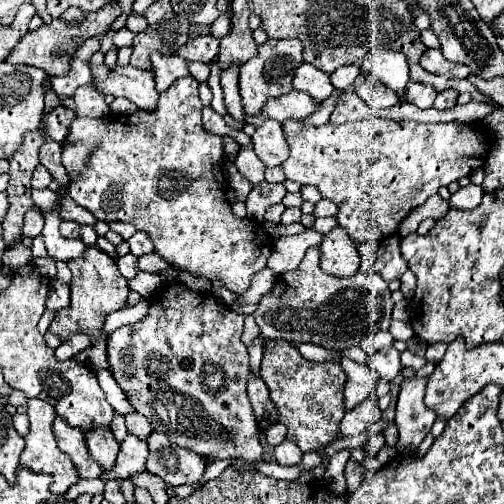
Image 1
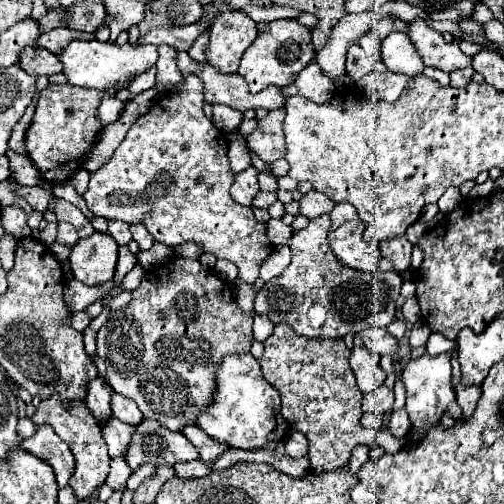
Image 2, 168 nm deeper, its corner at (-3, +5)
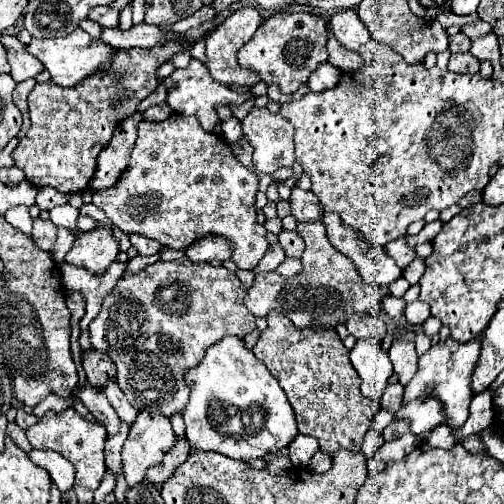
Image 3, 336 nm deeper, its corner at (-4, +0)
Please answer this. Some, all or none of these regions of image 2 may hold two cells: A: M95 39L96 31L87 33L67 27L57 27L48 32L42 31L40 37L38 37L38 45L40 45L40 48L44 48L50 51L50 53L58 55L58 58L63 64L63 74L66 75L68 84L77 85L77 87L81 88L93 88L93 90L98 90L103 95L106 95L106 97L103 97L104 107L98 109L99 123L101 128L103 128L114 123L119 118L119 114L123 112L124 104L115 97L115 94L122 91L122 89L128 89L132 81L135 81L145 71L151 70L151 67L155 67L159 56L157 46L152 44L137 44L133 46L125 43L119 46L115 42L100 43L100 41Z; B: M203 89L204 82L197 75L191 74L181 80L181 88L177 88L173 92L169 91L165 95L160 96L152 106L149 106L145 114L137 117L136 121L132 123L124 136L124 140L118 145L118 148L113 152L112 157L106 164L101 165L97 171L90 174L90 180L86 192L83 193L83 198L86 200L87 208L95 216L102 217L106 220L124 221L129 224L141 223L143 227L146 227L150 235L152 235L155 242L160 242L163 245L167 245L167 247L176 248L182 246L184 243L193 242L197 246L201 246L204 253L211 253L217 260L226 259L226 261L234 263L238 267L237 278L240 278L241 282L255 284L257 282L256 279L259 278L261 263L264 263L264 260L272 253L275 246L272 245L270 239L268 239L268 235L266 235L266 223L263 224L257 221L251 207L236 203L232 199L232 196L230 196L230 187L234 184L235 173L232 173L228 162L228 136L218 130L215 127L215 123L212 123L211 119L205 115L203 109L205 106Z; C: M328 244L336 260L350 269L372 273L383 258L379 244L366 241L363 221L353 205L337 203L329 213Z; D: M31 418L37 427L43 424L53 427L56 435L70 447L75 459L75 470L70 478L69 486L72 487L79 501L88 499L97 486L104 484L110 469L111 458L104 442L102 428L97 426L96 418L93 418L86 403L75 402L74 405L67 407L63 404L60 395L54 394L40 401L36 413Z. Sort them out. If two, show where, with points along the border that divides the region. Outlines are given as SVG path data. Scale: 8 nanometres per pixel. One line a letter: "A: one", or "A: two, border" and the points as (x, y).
A: two, border (94, 40), (74, 38), (57, 54)
B: one
C: one
D: one

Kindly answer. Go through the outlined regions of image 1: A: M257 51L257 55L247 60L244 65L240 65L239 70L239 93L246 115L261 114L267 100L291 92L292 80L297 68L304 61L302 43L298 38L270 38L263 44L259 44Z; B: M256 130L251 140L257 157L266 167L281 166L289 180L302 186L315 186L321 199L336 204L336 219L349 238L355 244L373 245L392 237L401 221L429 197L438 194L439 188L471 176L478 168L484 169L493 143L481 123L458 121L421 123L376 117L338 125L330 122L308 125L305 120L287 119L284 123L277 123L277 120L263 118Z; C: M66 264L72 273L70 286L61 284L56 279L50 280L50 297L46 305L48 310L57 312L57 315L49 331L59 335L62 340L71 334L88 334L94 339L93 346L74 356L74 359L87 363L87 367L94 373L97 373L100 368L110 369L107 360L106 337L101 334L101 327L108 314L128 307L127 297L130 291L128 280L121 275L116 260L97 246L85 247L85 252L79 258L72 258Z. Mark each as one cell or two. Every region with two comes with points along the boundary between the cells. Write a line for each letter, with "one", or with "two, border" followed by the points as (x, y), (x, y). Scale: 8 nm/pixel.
A: one
B: two, border (282, 123), (281, 128), (287, 142), (288, 155), (281, 165)
C: two, border (70, 286), (68, 306), (56, 311)

